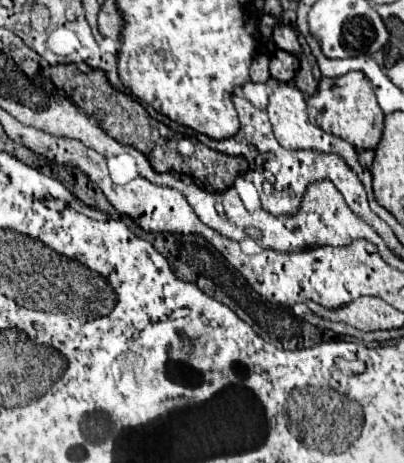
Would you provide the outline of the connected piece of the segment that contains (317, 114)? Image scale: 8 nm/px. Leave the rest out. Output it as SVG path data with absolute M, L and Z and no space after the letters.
M347 72L339 78L321 78L317 92L307 100L307 110L309 118L321 130L347 140L357 150L375 148L381 140L385 114L379 108L371 82L363 72Z

